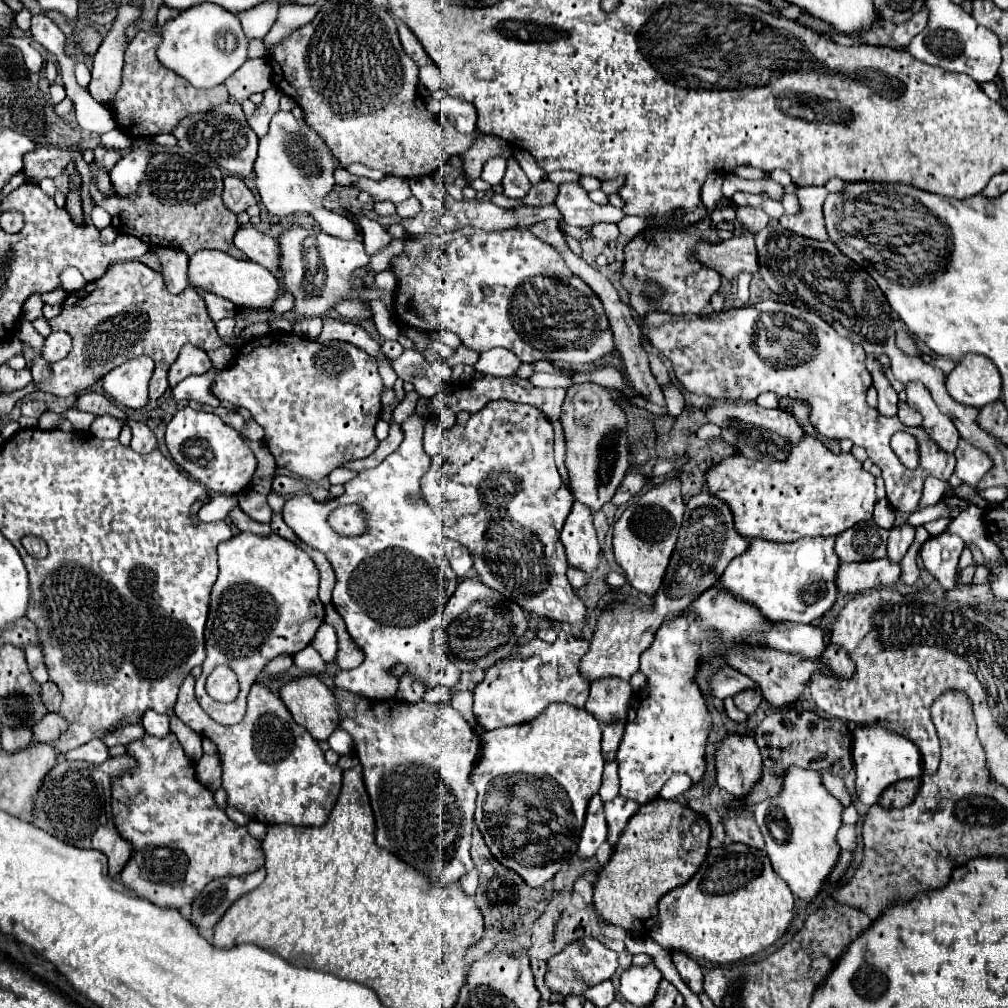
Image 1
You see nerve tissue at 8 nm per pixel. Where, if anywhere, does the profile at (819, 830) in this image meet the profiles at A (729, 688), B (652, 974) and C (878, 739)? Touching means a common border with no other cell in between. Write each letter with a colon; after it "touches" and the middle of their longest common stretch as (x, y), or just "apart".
A: apart
B: apart
C: apart

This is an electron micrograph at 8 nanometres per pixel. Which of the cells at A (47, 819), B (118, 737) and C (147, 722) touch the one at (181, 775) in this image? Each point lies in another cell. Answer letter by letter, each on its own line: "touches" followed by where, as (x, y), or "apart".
A: touches (112, 814)
B: touches (135, 739)
C: touches (157, 736)

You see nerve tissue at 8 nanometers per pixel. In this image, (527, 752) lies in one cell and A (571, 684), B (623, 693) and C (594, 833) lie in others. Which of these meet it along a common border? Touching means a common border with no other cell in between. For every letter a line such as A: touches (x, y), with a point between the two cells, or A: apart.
A: touches (537, 715)
B: touches (592, 715)
C: touches (584, 821)

